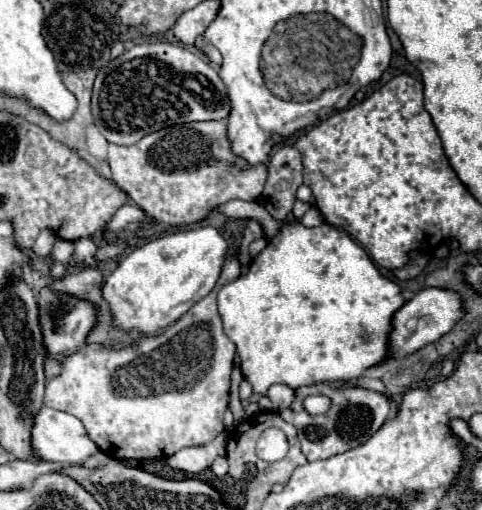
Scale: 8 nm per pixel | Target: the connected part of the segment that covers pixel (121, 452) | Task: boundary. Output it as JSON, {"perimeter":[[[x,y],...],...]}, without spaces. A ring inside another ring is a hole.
{"perimeter":[[[231,258],[225,262],[223,270],[221,270],[221,276],[215,284],[215,288],[209,292],[209,296],[205,296],[201,302],[197,302],[185,316],[181,316],[173,326],[169,326],[163,334],[159,336],[143,336],[137,344],[133,346],[123,346],[119,350],[115,348],[109,348],[109,346],[103,346],[103,344],[85,344],[83,348],[79,348],[69,360],[65,357],[59,356],[59,360],[65,366],[63,366],[63,372],[49,380],[47,386],[45,386],[45,406],[49,408],[55,408],[55,410],[61,410],[61,412],[67,412],[67,414],[73,414],[75,418],[79,418],[89,434],[89,438],[97,444],[97,448],[101,452],[105,452],[107,456],[111,458],[117,458],[117,460],[153,460],[153,458],[169,458],[173,456],[177,450],[181,448],[187,448],[187,446],[205,446],[209,442],[213,442],[213,438],[217,434],[221,434],[225,430],[223,426],[223,414],[227,410],[227,402],[229,402],[229,376],[231,376],[231,368],[233,368],[233,358],[235,358],[235,346],[233,342],[225,336],[223,332],[223,326],[221,326],[221,316],[217,312],[217,292],[221,290],[221,286],[233,282],[235,278],[239,278],[241,274],[241,266],[239,266],[239,260],[237,258]]]}

